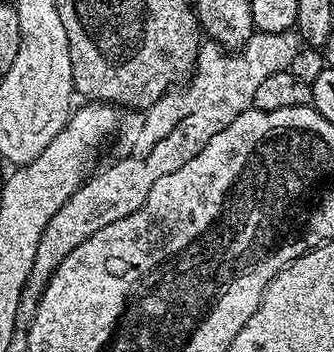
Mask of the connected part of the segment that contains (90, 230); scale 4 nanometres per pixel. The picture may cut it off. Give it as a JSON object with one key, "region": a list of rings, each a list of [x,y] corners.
{"region":[[[255,31],[241,50],[227,50],[213,42],[203,43],[198,49],[194,71],[182,86],[186,88],[167,92],[149,108],[147,116],[150,117],[135,134],[126,156],[108,165],[103,172],[95,171],[80,190],[52,214],[52,222],[44,228],[40,246],[36,248],[36,262],[22,292],[21,315],[33,317],[46,283],[68,253],[96,234],[96,230],[104,230],[104,226],[112,226],[112,222],[120,222],[120,218],[128,218],[128,214],[140,210],[158,179],[172,174],[172,170],[180,170],[184,162],[192,162],[224,126],[236,122],[240,114],[254,107],[260,82],[271,74],[287,71],[299,47],[299,37],[293,31]]]}

